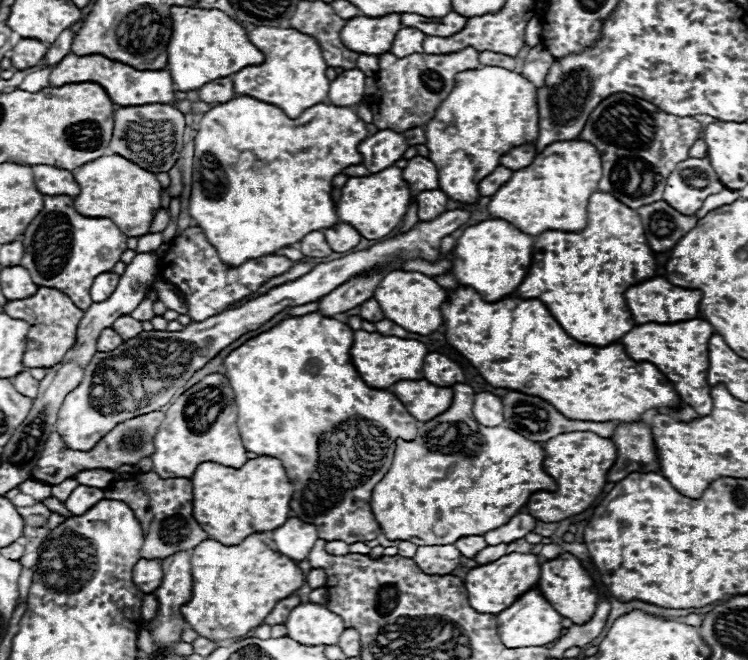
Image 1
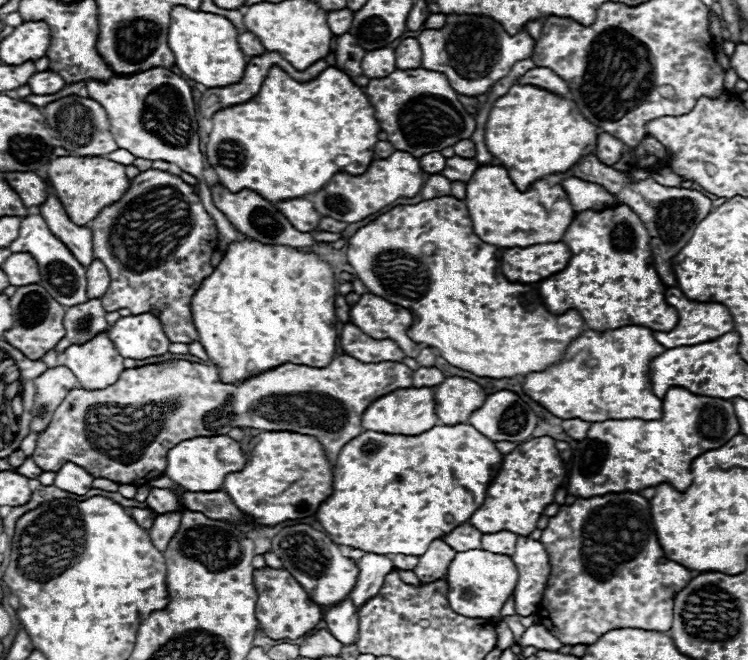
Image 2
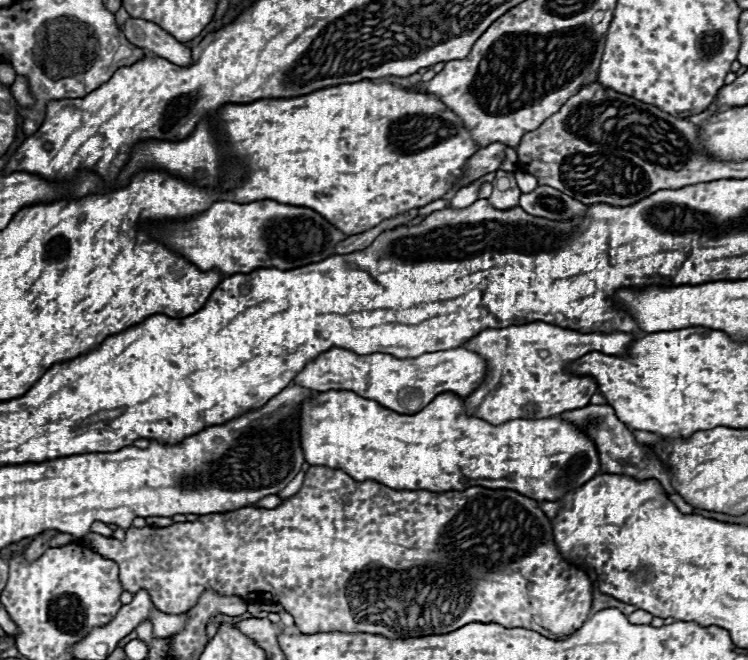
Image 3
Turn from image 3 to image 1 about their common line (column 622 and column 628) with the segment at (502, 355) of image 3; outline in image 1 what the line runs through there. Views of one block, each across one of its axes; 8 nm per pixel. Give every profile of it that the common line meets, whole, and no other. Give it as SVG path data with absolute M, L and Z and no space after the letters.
M684 320L684 324L642 324L634 326L626 336L620 338L620 344L626 348L628 356L636 362L652 362L680 394L682 402L692 406L700 416L712 412L710 384L706 382L708 372L708 340L714 334L708 320Z

